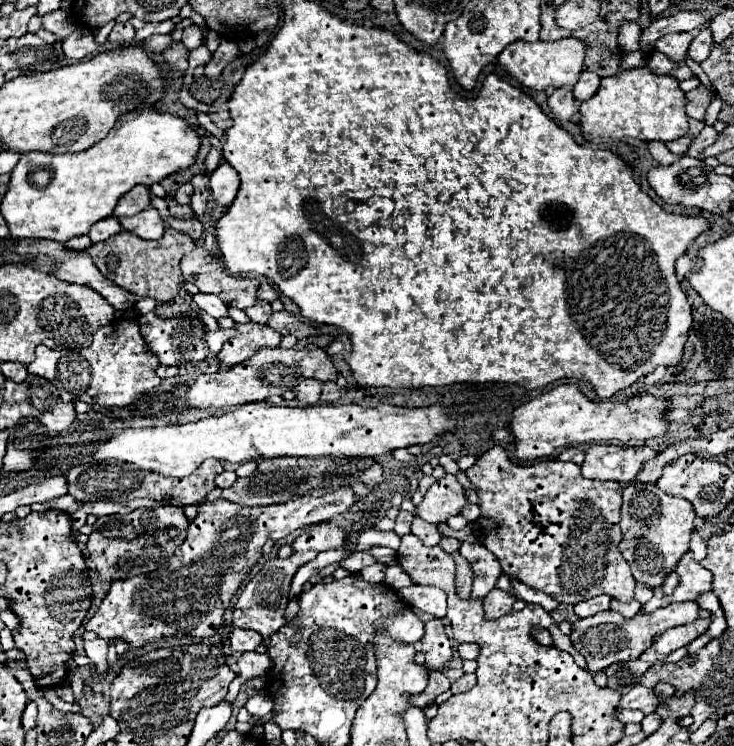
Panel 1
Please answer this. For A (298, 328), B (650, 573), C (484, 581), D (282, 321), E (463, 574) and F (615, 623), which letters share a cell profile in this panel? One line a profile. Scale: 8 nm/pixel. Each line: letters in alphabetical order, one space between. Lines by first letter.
A D
B
C
E
F

